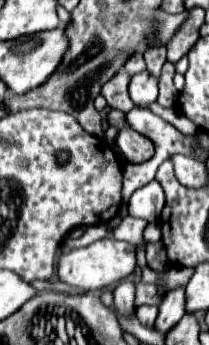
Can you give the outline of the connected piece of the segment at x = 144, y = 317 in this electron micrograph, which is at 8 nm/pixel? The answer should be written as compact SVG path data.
M143 305L137 309L137 317L139 321L145 325L145 327L153 327L155 319L157 319L157 307L149 307L149 305Z

